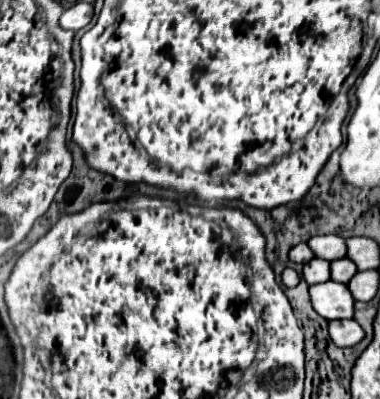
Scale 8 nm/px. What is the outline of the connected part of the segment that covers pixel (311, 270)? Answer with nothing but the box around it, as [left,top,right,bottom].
[302,258,330,284]

